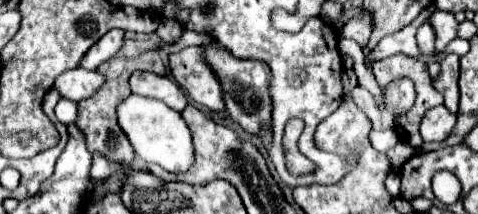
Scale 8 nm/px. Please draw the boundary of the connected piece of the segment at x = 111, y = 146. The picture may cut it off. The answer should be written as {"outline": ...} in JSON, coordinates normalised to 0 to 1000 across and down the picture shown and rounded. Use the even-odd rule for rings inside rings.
{"outline":[[[303,243],[303,252],[295,252],[287,271],[274,271],[274,280],[241,262],[241,271],[215,290],[203,318],[203,336],[211,336],[220,355],[220,393],[195,449],[161,477],[161,561],[157,561],[157,579],[169,598],[169,617],[178,617],[182,692],[190,710],[215,720],[236,766],[274,766],[282,748],[282,710],[278,710],[266,636],[253,617],[253,598],[245,579],[245,533],[241,533],[241,495],[262,449],[274,439],[270,402],[266,402],[266,374],[282,327],[312,327],[312,336],[324,336],[324,346],[345,346],[345,299],[337,290],[328,243]]]}

